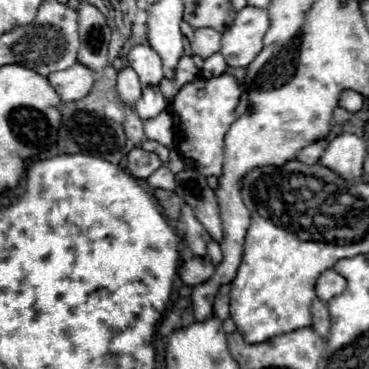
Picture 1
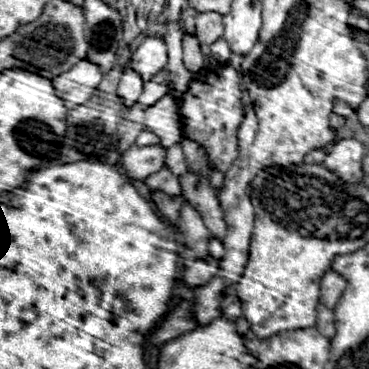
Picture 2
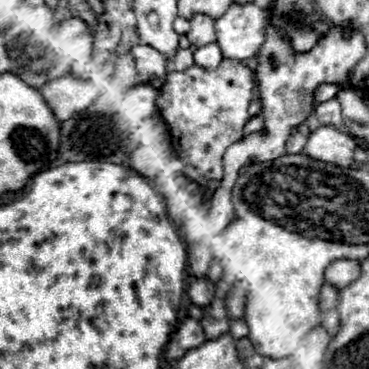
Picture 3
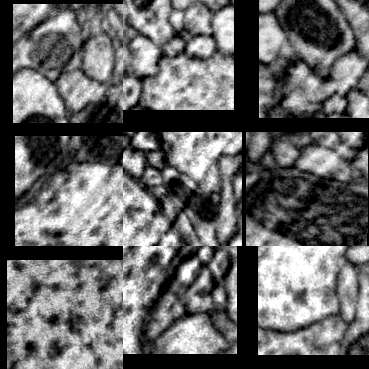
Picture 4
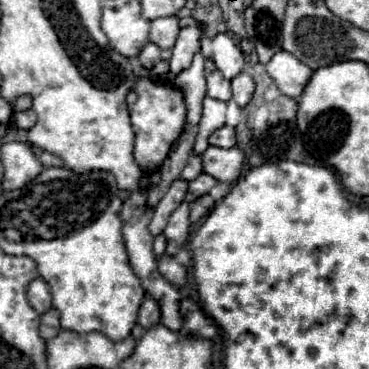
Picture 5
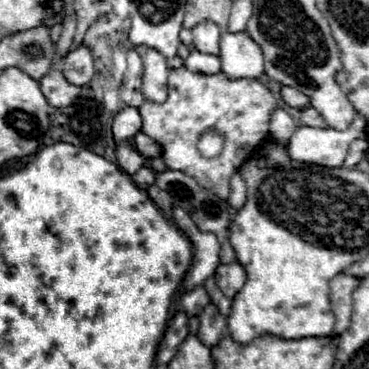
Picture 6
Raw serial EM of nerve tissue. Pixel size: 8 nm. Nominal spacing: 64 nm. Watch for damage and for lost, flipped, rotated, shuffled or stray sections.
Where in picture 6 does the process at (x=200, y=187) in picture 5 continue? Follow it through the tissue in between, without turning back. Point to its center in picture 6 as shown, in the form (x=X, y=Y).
(x=146, y=178)

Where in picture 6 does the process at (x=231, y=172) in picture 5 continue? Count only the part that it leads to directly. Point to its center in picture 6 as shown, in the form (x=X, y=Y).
(x=130, y=159)

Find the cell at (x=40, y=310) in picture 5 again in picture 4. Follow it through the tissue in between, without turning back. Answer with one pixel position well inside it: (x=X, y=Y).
(x=362, y=253)

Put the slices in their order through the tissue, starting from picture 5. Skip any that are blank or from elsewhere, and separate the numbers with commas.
5, 2, 1, 3, 4, 6

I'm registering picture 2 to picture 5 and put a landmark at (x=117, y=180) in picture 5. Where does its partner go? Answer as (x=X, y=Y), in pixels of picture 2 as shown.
(x=256, y=177)

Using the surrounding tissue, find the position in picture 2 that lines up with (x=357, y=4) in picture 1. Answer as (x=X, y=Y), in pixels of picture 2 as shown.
(x=340, y=18)

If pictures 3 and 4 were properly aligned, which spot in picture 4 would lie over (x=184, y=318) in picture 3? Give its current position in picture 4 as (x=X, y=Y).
(x=167, y=290)

